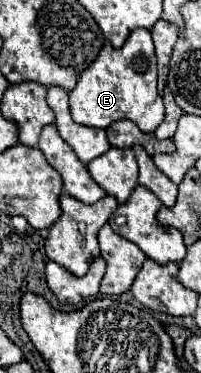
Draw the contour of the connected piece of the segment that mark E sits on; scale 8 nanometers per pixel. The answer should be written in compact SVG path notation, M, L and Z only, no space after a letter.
M135 29L121 49L113 49L111 43L105 41L97 59L89 65L89 69L85 69L85 73L81 73L75 89L69 93L69 105L71 105L73 121L79 125L105 129L113 121L131 119L141 131L145 131L145 133L155 131L159 127L159 123L163 121L165 105L157 93L157 61L155 61L155 49L153 49L153 41L151 41L151 33L147 29Z

